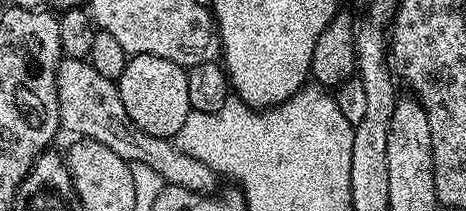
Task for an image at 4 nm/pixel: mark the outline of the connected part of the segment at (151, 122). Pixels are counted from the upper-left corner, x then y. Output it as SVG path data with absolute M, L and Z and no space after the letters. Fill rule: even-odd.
M142 54L129 59L126 70L122 70L118 81L120 101L126 106L126 114L146 134L175 138L178 130L182 130L182 122L186 122L190 106L190 94L186 90L188 73L180 64L170 62L166 58L158 58L154 54Z

